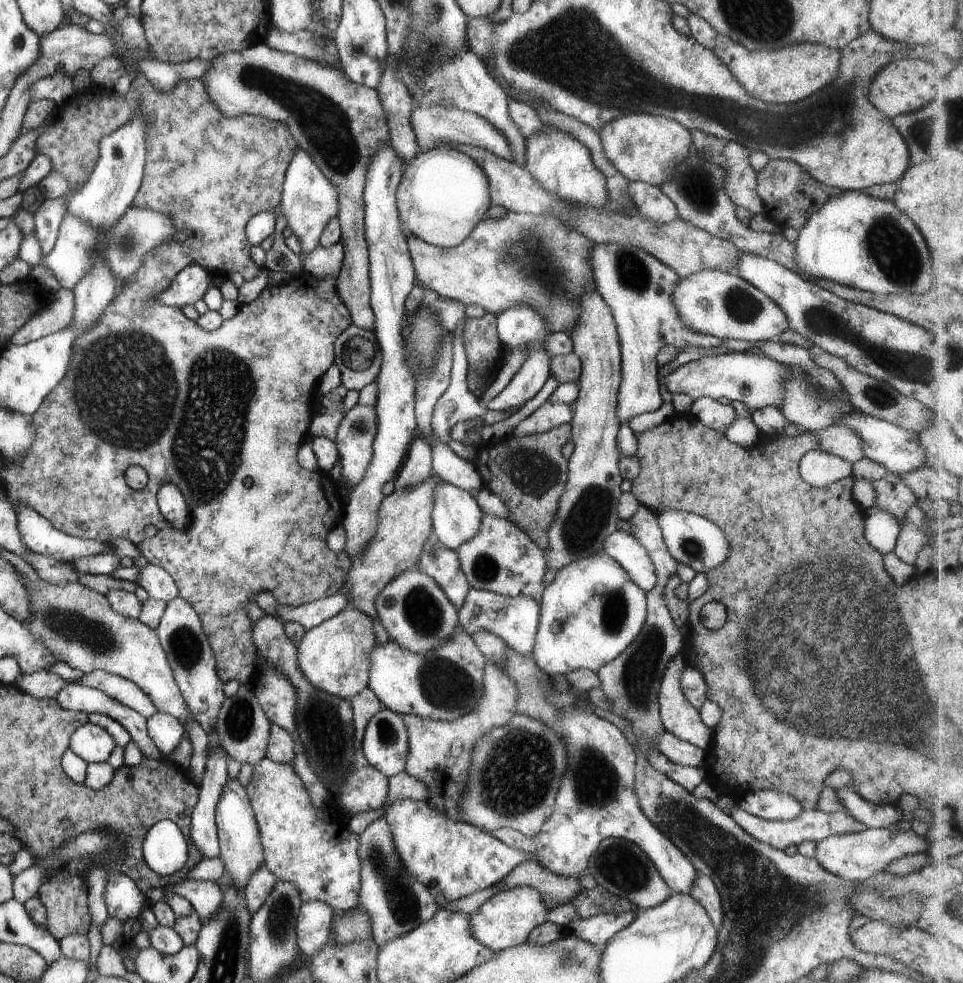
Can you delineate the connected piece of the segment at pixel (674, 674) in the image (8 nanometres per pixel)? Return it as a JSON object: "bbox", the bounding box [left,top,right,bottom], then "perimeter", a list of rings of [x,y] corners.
{"bbox":[657,652,713,751],"perimeter":[[[677,652],[665,666],[665,672],[663,672],[663,678],[661,678],[661,682],[659,682],[659,692],[657,694],[661,724],[663,724],[663,728],[673,734],[673,736],[685,742],[690,742],[701,750],[707,751],[713,738],[712,729],[707,728],[707,726],[701,722],[698,709],[693,708],[690,702],[685,700],[685,696],[683,696],[683,692],[681,692],[681,686],[679,686],[681,672],[683,672],[685,667],[686,663],[684,662],[683,652]]]}

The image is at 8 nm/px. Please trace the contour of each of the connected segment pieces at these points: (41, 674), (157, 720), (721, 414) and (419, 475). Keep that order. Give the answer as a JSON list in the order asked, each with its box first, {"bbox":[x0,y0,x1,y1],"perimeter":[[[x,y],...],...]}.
[{"bbox":[12,670,66,699],"perimeter":[[[44,670],[21,674],[12,684],[38,699],[54,698],[57,692],[66,685],[65,680],[59,675]]]},{"bbox":[146,711,184,761],"perimeter":[[[157,711],[146,718],[147,736],[155,744],[157,750],[163,754],[163,759],[169,761],[169,754],[181,742],[184,730],[182,724],[174,716]]]},{"bbox":[689,396,735,434],"perimeter":[[[700,396],[693,399],[689,414],[693,415],[703,426],[724,434],[735,420],[735,410],[729,404],[721,404],[717,400]]]},{"bbox":[393,438,431,489],"perimeter":[[[423,438],[413,439],[393,477],[395,489],[421,484],[431,474],[431,448]]]}]

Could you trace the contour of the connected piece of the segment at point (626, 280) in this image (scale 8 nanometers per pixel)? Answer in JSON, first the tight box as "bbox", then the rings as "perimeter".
{"bbox":[588,243,722,424],"perimeter":[[[596,243],[589,248],[588,262],[596,293],[611,310],[618,334],[621,366],[615,418],[618,424],[623,424],[633,416],[657,410],[661,406],[657,380],[659,366],[656,363],[661,346],[671,345],[679,350],[687,346],[713,348],[721,345],[722,340],[693,332],[679,320],[671,302],[671,290],[679,276],[650,254],[633,246]]]}

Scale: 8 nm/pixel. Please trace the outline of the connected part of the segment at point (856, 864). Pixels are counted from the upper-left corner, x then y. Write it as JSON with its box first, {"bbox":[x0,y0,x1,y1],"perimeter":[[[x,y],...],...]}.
{"bbox":[813,827,928,882],"perimeter":[[[867,827],[853,834],[831,835],[816,842],[813,858],[821,868],[851,882],[863,882],[885,868],[889,862],[907,854],[917,854],[927,851],[928,841],[921,835],[919,827],[909,831],[893,831],[887,828]]]}

